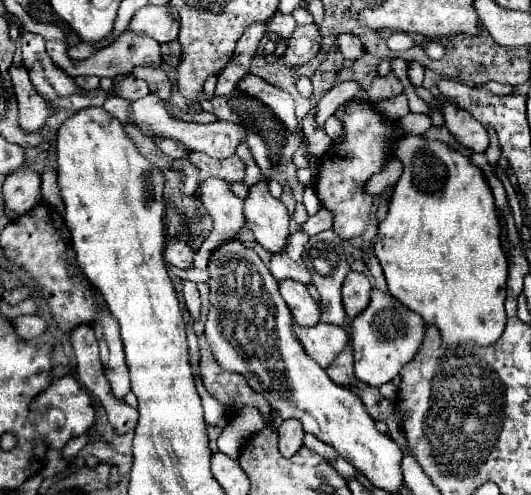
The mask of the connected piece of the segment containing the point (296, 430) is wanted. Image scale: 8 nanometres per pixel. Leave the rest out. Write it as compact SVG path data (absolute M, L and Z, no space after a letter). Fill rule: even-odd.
M284 420L280 424L278 446L286 458L290 458L292 454L296 454L302 448L302 438L304 438L304 430L298 420Z

